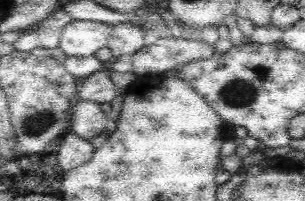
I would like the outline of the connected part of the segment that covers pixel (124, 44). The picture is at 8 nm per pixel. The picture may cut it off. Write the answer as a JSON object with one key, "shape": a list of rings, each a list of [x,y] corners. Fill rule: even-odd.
{"shape":[[[133,23],[111,26],[112,33],[105,45],[116,59],[129,59],[147,42],[144,30]]]}

